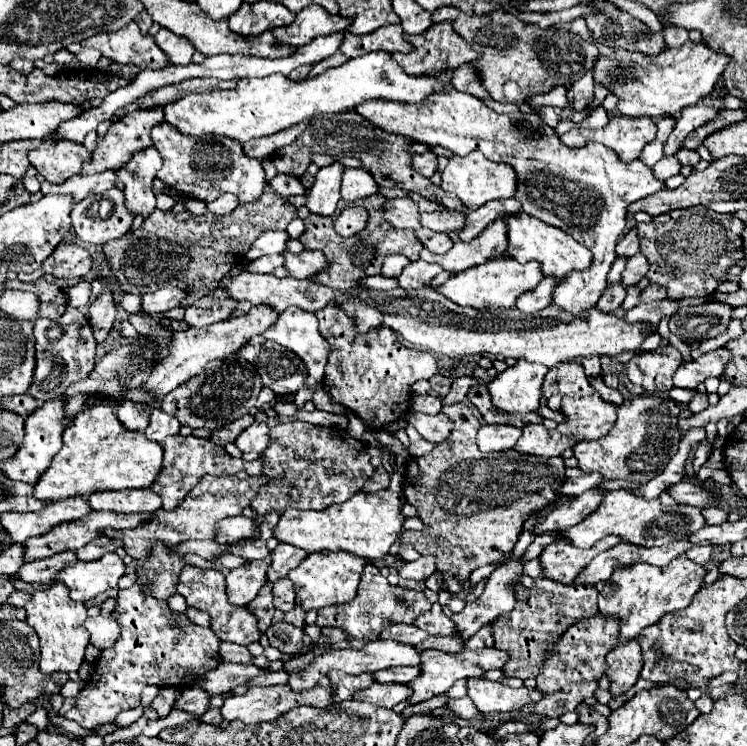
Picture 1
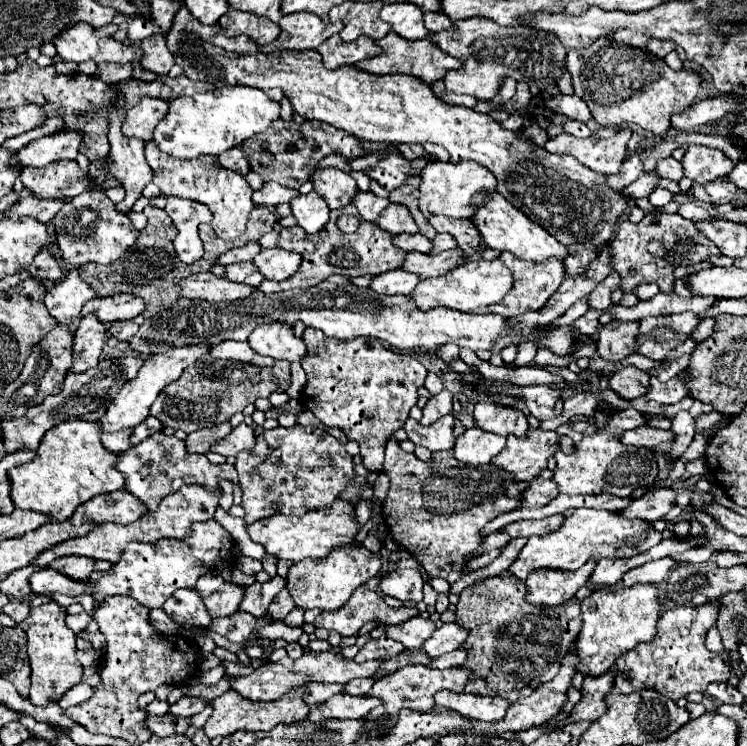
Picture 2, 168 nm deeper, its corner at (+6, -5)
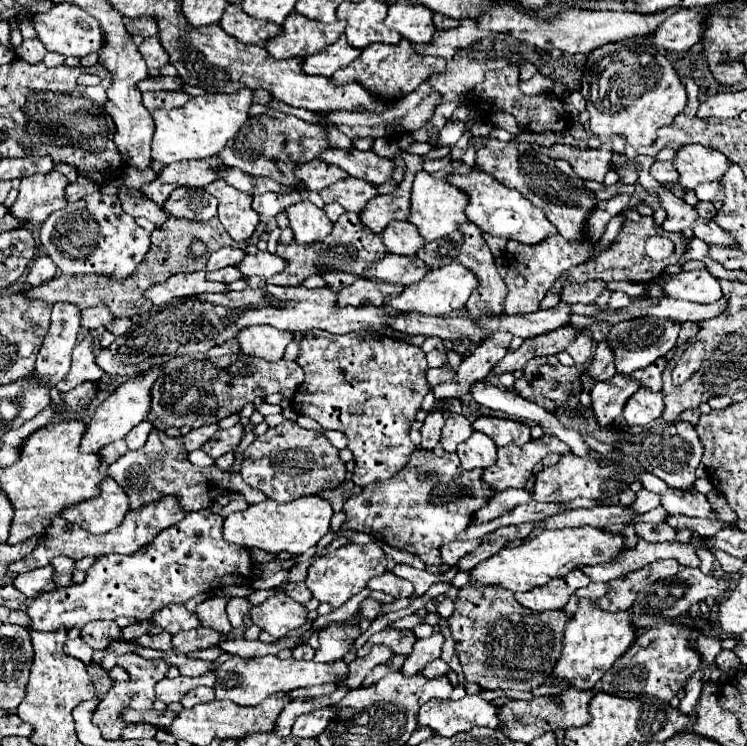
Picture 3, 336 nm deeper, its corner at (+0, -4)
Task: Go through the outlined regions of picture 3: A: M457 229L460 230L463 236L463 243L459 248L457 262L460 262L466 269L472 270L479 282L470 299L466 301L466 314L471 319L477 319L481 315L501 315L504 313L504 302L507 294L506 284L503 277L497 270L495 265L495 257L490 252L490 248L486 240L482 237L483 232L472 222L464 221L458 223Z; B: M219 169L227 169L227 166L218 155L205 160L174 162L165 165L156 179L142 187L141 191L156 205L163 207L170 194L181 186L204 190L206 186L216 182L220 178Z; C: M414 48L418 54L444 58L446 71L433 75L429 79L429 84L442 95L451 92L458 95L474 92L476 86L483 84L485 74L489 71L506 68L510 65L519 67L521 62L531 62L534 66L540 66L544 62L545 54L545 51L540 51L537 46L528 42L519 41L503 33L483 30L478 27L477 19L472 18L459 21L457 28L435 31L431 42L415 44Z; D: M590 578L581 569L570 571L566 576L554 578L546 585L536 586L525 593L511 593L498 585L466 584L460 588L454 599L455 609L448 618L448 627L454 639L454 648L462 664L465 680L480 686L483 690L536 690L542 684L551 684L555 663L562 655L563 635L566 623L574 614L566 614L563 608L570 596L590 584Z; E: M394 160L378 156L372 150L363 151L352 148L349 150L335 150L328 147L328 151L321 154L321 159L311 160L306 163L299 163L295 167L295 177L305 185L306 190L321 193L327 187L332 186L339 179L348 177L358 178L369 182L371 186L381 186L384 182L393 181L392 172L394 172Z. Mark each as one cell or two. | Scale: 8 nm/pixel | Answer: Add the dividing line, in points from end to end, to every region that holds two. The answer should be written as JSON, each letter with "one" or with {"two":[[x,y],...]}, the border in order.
{"A":"one","B":"one","C":"one","D":{"two":[[515,593],[515,599],[530,609],[539,611],[547,609],[562,610]]},"E":{"two":[[320,159],[338,165],[349,176]]}}

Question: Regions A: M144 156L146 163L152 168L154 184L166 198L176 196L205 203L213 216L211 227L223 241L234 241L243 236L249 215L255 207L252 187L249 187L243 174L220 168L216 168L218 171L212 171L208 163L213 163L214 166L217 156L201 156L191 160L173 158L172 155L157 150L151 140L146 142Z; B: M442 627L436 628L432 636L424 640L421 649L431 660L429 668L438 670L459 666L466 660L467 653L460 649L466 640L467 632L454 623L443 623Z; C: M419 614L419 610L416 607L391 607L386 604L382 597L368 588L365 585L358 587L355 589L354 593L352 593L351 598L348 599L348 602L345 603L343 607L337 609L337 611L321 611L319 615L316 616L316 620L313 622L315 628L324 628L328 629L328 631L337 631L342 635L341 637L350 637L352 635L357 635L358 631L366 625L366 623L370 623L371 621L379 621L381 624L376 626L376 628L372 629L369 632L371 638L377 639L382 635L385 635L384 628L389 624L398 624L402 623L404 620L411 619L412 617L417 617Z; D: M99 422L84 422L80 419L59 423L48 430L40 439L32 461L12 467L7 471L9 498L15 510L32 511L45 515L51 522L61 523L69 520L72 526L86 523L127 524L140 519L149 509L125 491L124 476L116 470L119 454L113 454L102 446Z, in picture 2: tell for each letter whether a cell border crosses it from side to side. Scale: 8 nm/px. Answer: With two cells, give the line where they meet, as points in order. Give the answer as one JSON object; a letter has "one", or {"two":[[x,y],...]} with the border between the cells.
{"A":"one","B":{"two":[[459,648],[449,650],[431,660]]},"C":"one","D":{"two":[[123,488],[88,499],[71,513],[69,519]]}}

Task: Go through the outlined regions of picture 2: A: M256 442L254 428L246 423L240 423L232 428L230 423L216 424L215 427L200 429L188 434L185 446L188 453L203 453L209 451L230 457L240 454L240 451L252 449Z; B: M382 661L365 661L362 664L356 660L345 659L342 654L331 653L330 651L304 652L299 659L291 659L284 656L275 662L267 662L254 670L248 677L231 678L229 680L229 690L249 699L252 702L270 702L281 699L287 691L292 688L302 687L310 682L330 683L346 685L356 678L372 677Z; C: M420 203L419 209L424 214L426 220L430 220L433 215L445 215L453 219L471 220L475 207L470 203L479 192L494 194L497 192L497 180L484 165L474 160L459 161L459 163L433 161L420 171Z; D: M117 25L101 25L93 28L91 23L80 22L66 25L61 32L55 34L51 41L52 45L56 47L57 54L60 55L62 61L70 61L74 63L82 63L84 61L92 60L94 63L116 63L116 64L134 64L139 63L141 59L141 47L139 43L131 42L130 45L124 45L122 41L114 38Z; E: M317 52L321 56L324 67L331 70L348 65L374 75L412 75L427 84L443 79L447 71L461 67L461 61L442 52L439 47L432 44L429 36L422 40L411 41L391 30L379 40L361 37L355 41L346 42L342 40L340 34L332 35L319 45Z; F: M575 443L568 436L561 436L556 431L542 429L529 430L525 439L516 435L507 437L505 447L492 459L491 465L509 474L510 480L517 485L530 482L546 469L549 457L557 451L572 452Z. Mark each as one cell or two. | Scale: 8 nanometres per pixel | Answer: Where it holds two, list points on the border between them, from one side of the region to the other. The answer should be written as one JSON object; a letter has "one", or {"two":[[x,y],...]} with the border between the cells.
{"A":{"two":[[233,428],[222,438],[217,439],[211,445],[211,450]]},"B":"one","C":"one","D":"one","E":{"two":[[375,40],[374,42],[380,48],[380,52],[371,57],[363,58],[353,65]]},"F":"one"}

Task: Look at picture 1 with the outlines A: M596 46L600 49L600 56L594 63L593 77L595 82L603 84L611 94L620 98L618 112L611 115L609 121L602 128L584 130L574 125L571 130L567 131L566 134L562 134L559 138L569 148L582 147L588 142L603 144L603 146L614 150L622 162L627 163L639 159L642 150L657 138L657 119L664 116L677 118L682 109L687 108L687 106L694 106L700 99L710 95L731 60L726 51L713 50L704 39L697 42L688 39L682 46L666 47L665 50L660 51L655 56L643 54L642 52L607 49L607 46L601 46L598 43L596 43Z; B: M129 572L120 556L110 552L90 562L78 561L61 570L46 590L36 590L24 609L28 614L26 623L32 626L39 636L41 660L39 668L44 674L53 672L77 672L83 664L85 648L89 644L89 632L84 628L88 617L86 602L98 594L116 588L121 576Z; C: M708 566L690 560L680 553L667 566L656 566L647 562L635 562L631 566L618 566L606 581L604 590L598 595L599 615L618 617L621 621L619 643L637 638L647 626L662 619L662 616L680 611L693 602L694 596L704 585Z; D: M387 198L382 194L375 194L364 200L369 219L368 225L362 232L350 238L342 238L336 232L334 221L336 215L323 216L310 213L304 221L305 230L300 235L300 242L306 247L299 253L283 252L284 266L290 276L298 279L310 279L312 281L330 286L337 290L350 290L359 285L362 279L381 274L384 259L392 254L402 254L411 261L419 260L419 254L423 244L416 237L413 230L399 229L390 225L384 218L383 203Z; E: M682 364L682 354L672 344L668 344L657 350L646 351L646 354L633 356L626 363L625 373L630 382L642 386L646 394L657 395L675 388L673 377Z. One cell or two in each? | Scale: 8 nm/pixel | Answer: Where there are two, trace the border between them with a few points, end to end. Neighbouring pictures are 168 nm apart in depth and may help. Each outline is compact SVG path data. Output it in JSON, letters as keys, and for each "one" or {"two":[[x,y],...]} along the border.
{"A":{"two":[[618,112],[630,116],[649,116],[655,120]]},"B":{"two":[[54,581],[61,581],[66,586],[68,594],[74,600],[85,602]]},"C":"one","D":{"two":[[306,249],[321,251],[329,261],[327,269],[309,278]]},"E":"one"}

